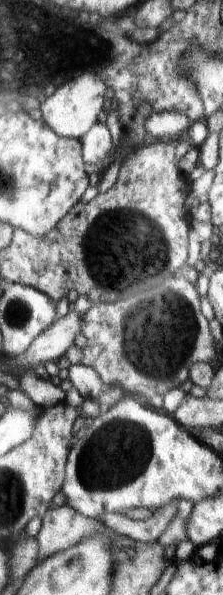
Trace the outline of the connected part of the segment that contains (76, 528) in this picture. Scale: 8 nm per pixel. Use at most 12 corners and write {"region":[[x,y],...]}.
{"region":[[50,506],[36,535],[39,561],[72,547],[101,519]]}

